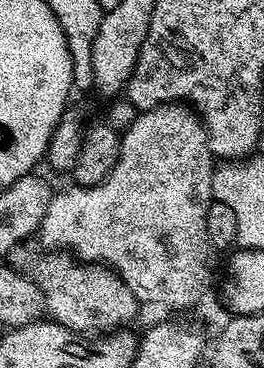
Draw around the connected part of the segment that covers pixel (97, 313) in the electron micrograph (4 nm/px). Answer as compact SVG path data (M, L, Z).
M43 252L40 255L29 269L29 277L43 294L50 321L59 322L80 336L102 336L132 325L141 303L118 274L95 264L72 260L59 252Z

